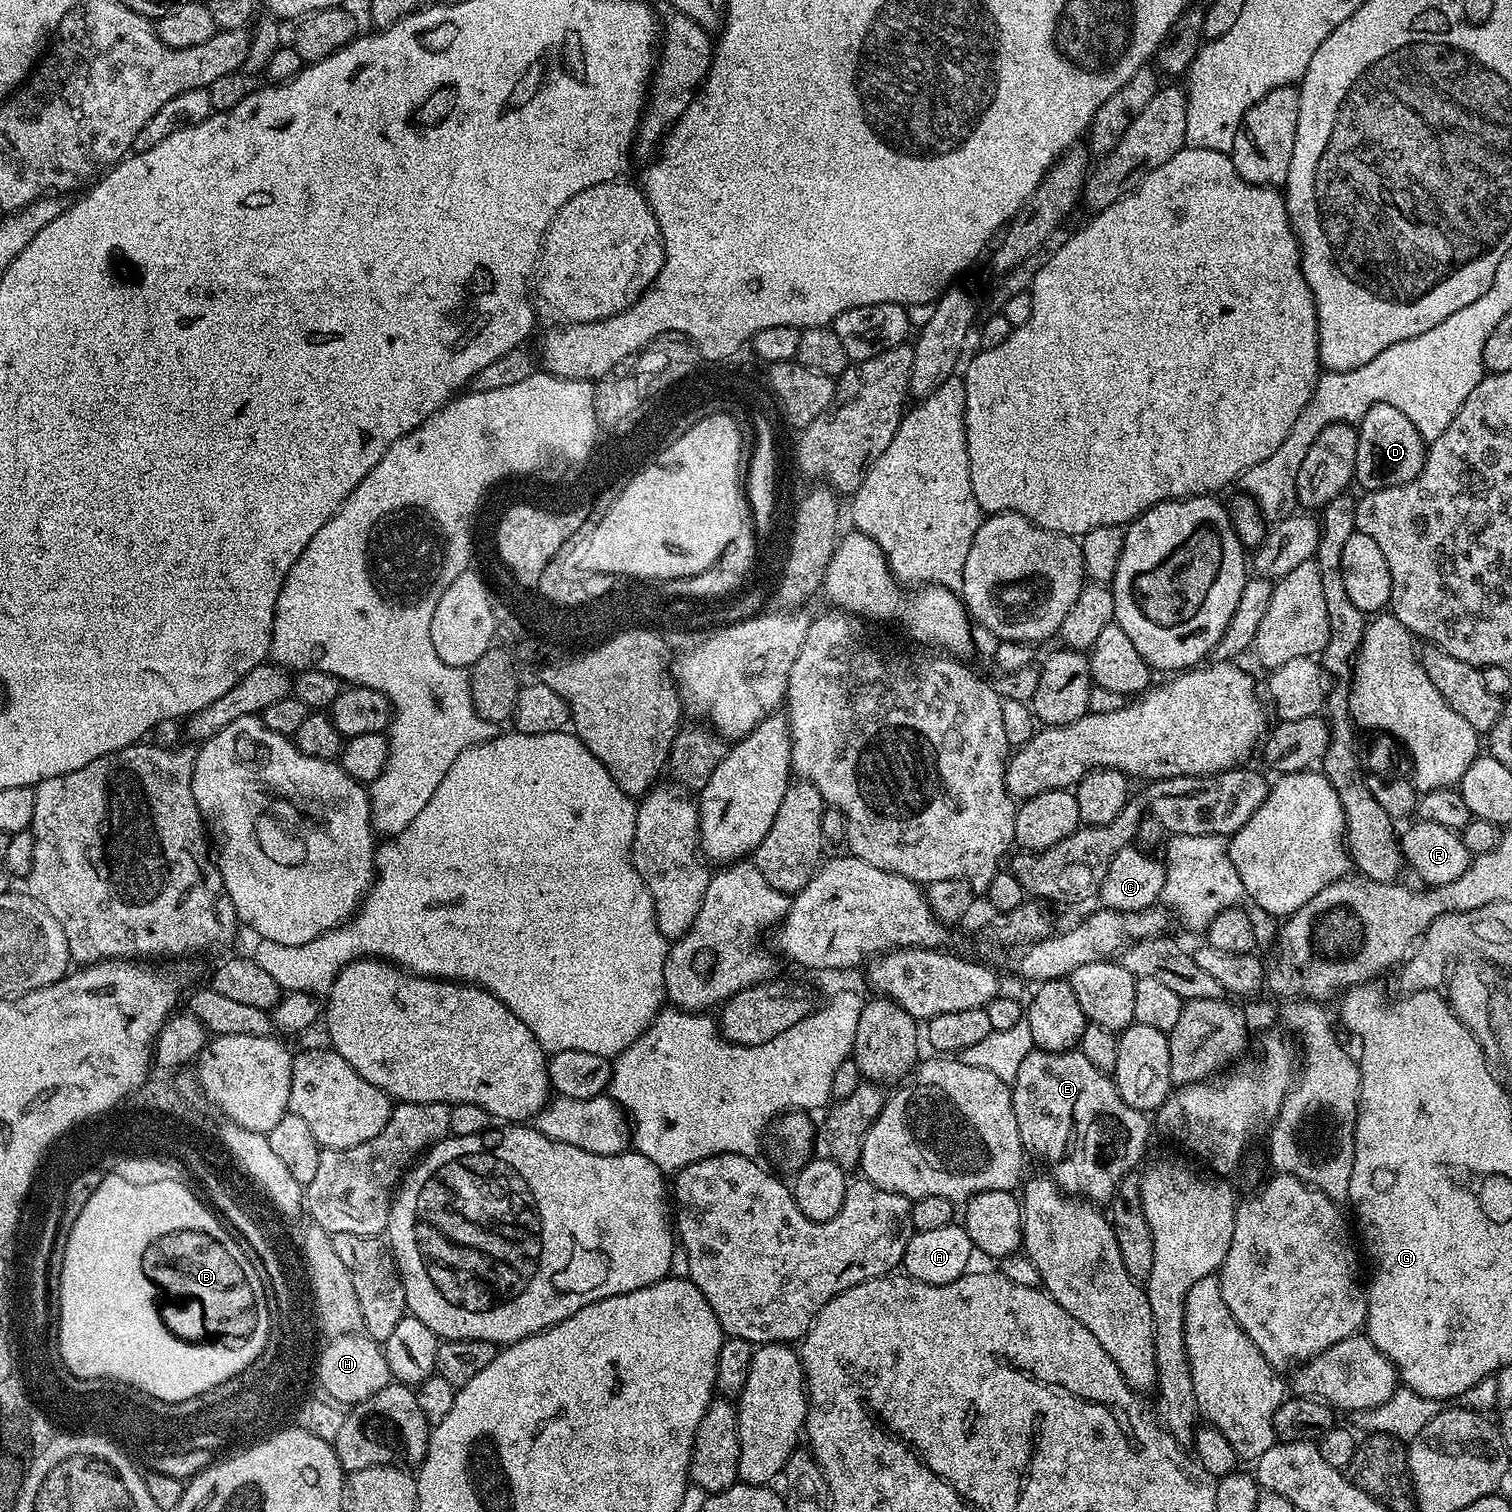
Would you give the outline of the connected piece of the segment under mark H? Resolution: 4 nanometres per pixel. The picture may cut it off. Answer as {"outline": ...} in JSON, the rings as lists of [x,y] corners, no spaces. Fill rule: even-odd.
{"outline":[[[357,1334],[355,1336],[334,1336],[327,1341],[328,1345],[321,1347],[318,1352],[316,1361],[316,1372],[319,1380],[319,1387],[322,1389],[323,1395],[329,1401],[333,1401],[338,1405],[351,1406],[353,1404],[361,1404],[366,1402],[366,1398],[370,1398],[374,1394],[378,1394],[378,1390],[382,1390],[392,1380],[392,1371],[384,1357],[383,1347],[377,1341],[373,1340],[367,1334]]]}

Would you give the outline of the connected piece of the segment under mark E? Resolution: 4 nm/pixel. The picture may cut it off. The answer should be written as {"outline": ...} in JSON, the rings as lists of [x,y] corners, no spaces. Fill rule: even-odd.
{"outline":[[[1033,1050],[1026,1054],[1022,1061],[1022,1066],[1018,1070],[1018,1078],[1011,1084],[1012,1101],[1014,1102],[1014,1118],[1018,1118],[1018,1134],[1024,1143],[1025,1153],[1037,1156],[1045,1164],[1047,1175],[1056,1181],[1056,1185],[1063,1188],[1065,1192],[1077,1197],[1083,1198],[1089,1202],[1100,1202],[1096,1200],[1111,1201],[1116,1194],[1116,1188],[1122,1183],[1125,1176],[1133,1171],[1132,1168],[1144,1156],[1144,1151],[1148,1148],[1148,1128],[1150,1132],[1150,1120],[1145,1113],[1134,1110],[1134,1106],[1126,1106],[1118,1094],[1116,1085],[1111,1075],[1098,1071],[1093,1064],[1084,1057],[1079,1050],[1070,1052],[1042,1052]]]}

